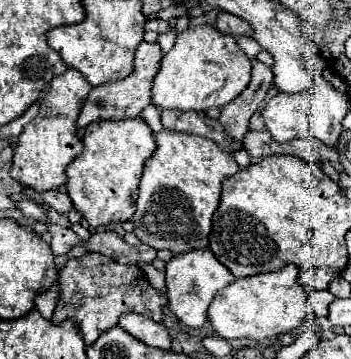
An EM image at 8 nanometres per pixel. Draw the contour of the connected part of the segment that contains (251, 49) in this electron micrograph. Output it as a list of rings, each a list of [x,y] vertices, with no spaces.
[[[240,37],[236,43],[238,43],[238,47],[240,47],[250,59],[256,57],[258,51],[260,51],[260,45],[256,45],[256,41],[252,41],[250,37]]]

